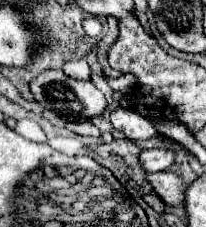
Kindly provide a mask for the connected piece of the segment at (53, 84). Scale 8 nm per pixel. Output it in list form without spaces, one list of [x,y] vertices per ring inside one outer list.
[[[48,69],[44,73],[40,73],[32,83],[30,89],[34,93],[34,99],[50,111],[56,111],[58,115],[64,115],[68,121],[76,123],[76,121],[86,121],[92,119],[96,115],[102,115],[104,111],[108,111],[108,103],[106,97],[94,87],[94,83],[90,81],[78,81],[68,77],[64,71],[60,69]]]

